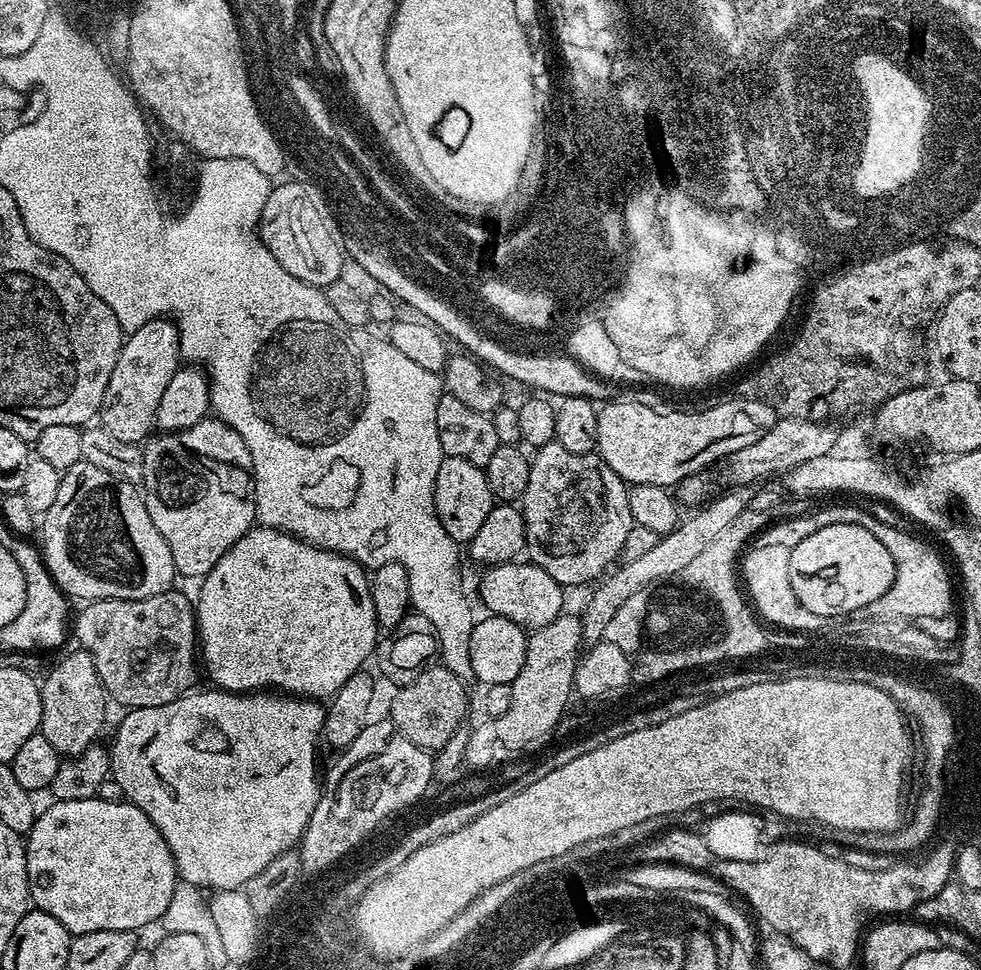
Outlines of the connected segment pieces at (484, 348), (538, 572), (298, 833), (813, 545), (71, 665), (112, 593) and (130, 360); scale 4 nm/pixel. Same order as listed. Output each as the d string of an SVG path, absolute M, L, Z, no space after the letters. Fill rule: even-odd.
M391 288L391 290L387 291L387 294L399 301L401 305L403 303L409 304L417 312L417 314L415 313L417 317L423 318L427 323L438 328L445 337L451 338L453 336L464 347L461 349L467 350L477 360L487 365L489 369L499 373L501 377L506 376L504 378L509 381L517 380L525 383L528 388L535 390L537 393L547 394L552 398L586 396L593 402L611 402L617 399L617 396L621 400L633 399L634 392L631 392L631 387L624 386L621 387L621 392L616 392L617 385L615 383L601 379L600 376L586 369L579 360L575 360L567 354L561 354L561 356L540 354L536 361L531 361L525 351L515 352L511 347L501 351L501 348L497 347L500 342L499 339L493 343L481 339L480 336L477 336L477 332L474 332L472 327L469 327L468 323L464 323L464 320L457 316L456 312L449 311L445 304L441 304L439 300L433 300L432 296L427 296L427 292L421 292L420 288Z
M520 563L494 564L485 571L488 573L480 580L480 596L488 607L487 611L493 616L506 618L525 630L550 626L550 622L554 622L554 618L565 611L565 589L538 565Z
M211 690L212 692L189 691L174 702L166 702L166 706L153 708L134 708L125 711L120 725L116 728L116 737L110 745L111 779L122 786L122 794L127 803L134 805L166 838L166 846L170 846L170 854L176 863L179 879L186 884L193 884L202 890L243 889L245 882L254 878L270 862L285 855L299 845L304 836L306 826L310 822L310 814L314 814L314 806L320 801L321 777L316 777L316 739L321 739L324 731L323 703L311 698L301 698L291 694L281 694L276 690L257 690L255 692L226 692Z
M857 524L822 526L810 538L798 542L788 553L790 586L806 610L820 617L844 618L848 612L867 610L870 602L882 598L896 577L892 552L882 546L874 535ZM860 608L860 611L858 611Z
M83 650L75 651L69 656L62 657L40 684L42 718L40 719L39 735L44 736L46 742L50 742L50 746L54 746L54 750L58 750L61 758L82 756L88 748L97 743L96 735L104 728L104 715L108 712L108 704L110 705L110 697L104 691L90 654Z
M79 460L74 466L67 468L61 475L58 486L58 498L54 498L54 506L50 506L48 512L42 516L42 532L44 528L44 544L42 543L42 555L44 563L48 566L48 572L52 579L63 590L65 596L75 598L80 602L91 602L94 600L137 600L138 598L150 598L154 594L162 594L173 587L172 584L178 580L178 573L174 566L174 558L170 558L170 546L166 546L166 538L158 534L158 526L150 522L150 514L144 505L144 498L141 489L137 485L131 484L128 480L119 480L114 474L94 466L88 460Z
M171 319L148 320L146 326L131 333L125 339L122 350L118 354L118 362L114 362L114 374L110 374L110 382L106 386L104 401L98 413L98 420L102 427L122 442L140 444L147 441L156 422L158 402L162 402L162 393L165 392L166 386L170 386L170 378L174 378L176 369L181 367L181 364L180 331L176 329Z

